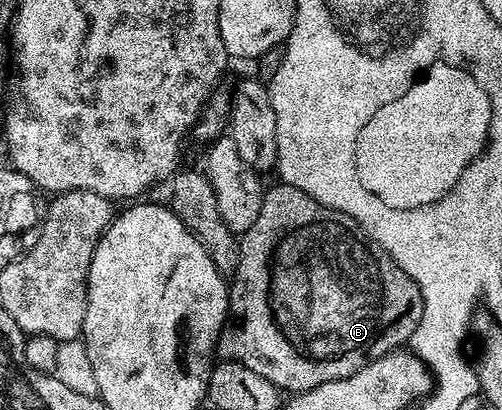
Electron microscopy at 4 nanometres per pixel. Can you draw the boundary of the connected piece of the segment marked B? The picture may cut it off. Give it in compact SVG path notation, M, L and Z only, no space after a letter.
M280 181L274 183L274 187L270 191L268 188L261 196L261 208L255 225L251 225L251 229L247 229L244 235L240 236L237 248L239 265L229 283L229 314L232 321L226 322L221 329L217 351L225 354L222 356L226 360L243 364L247 369L259 373L259 377L267 377L267 381L274 383L282 392L300 393L315 389L315 385L323 385L327 381L351 377L371 361L404 348L412 340L415 329L423 317L423 297L419 293L419 285L415 285L415 281L407 277L403 269L399 269L397 262L354 219L319 205L319 201L315 201L295 185Z

